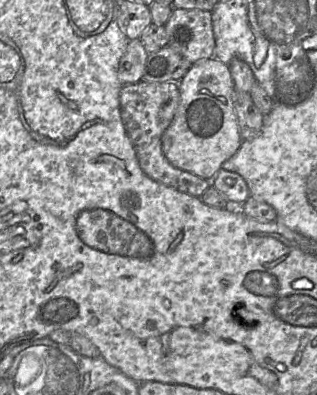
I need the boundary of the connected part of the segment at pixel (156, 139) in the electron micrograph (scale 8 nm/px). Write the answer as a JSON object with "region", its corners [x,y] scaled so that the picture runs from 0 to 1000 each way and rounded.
{"region":[[[442,205],[388,215],[379,233],[382,299],[423,370],[438,418],[467,448],[568,486],[634,499],[662,473],[666,461],[549,423],[524,403],[511,377],[511,344],[549,299],[565,256],[568,233],[558,208]]]}

